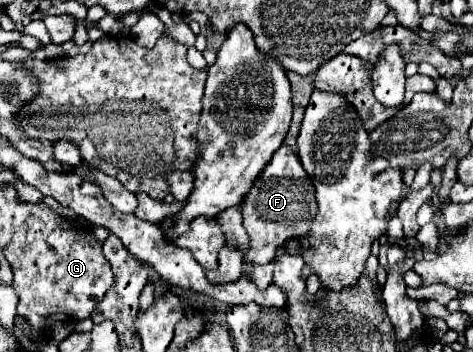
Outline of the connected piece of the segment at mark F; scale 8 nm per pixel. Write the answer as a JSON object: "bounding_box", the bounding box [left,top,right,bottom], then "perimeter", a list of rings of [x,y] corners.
{"bounding_box":[243,145,315,265],"perimeter":[[[281,145],[243,199],[243,225],[249,235],[249,261],[259,265],[269,263],[273,259],[273,251],[277,251],[287,239],[303,237],[309,231],[315,213],[315,187],[291,147]]]}

